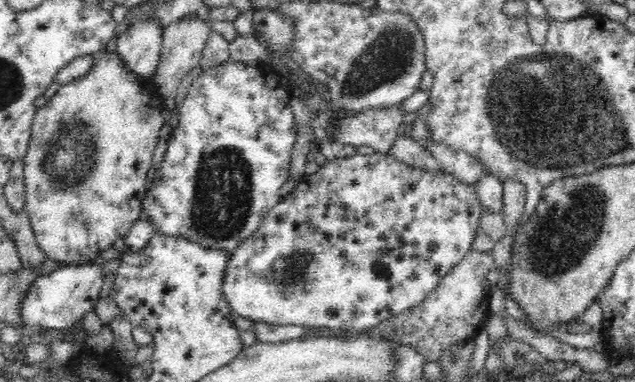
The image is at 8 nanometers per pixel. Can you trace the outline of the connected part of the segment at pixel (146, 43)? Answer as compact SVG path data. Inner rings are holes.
M139 19L136 24L132 24L126 32L121 33L117 39L116 53L125 63L125 67L135 75L137 83L153 84L154 76L157 72L158 62L161 60L163 32L157 19Z

